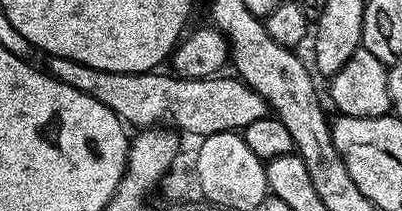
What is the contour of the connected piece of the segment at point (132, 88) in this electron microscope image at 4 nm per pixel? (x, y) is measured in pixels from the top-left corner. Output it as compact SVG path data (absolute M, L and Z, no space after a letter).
M50 55L46 61L48 73L70 87L93 96L122 118L124 123L132 127L135 125L135 128L151 128L156 124L171 125L184 135L187 133L197 136L196 138L204 138L221 131L242 130L254 120L266 117L269 112L267 102L255 90L233 76L223 78L224 75L219 74L213 78L189 81L169 74L159 74L163 72L109 72L55 55Z

